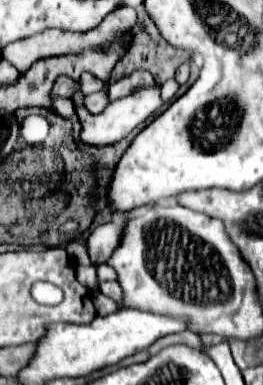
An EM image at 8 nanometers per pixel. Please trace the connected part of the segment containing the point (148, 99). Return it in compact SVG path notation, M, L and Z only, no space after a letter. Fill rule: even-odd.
M156 81L154 85L150 87L144 87L144 89L138 89L118 101L112 101L102 113L98 115L92 115L88 111L84 111L82 107L78 107L78 115L80 115L80 123L82 123L82 135L80 135L80 141L90 145L90 147L98 147L98 145L112 145L112 143L118 143L120 139L124 139L134 127L138 127L140 123L144 123L154 111L158 111L164 101L162 101L162 95L160 95L160 89L162 89L162 83Z

